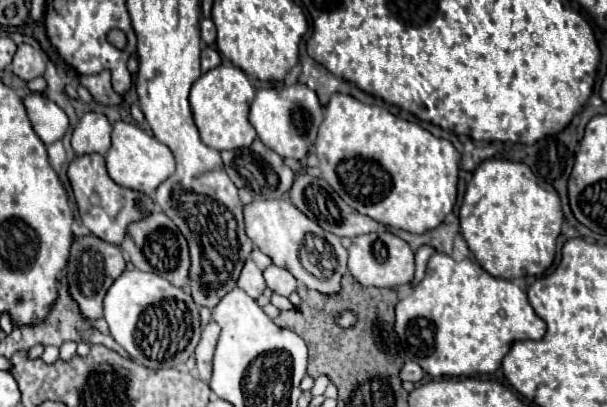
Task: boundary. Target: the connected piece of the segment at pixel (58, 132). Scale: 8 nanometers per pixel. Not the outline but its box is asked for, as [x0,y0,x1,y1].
[23,93,69,145]

